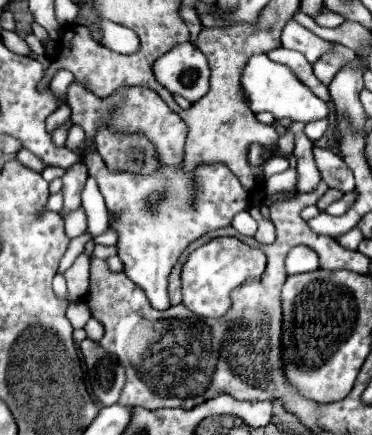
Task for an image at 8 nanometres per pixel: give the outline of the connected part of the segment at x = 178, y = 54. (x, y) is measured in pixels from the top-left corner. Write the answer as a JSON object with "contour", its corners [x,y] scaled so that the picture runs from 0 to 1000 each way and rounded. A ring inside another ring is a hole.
{"contour":[[[511,92],[473,101],[457,120],[430,129],[414,147],[414,170],[441,202],[511,234],[532,234],[559,211],[559,138]]]}

